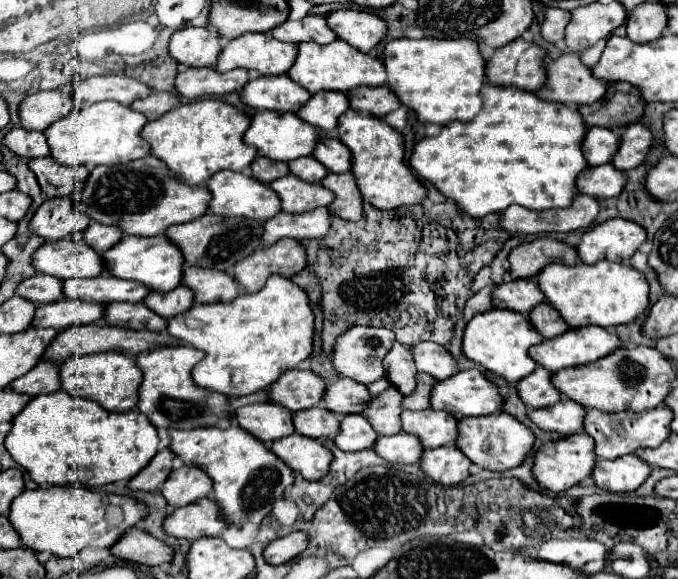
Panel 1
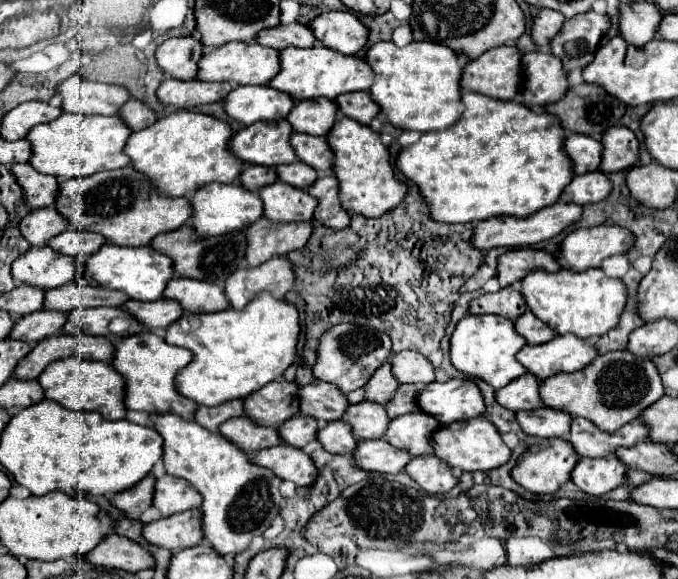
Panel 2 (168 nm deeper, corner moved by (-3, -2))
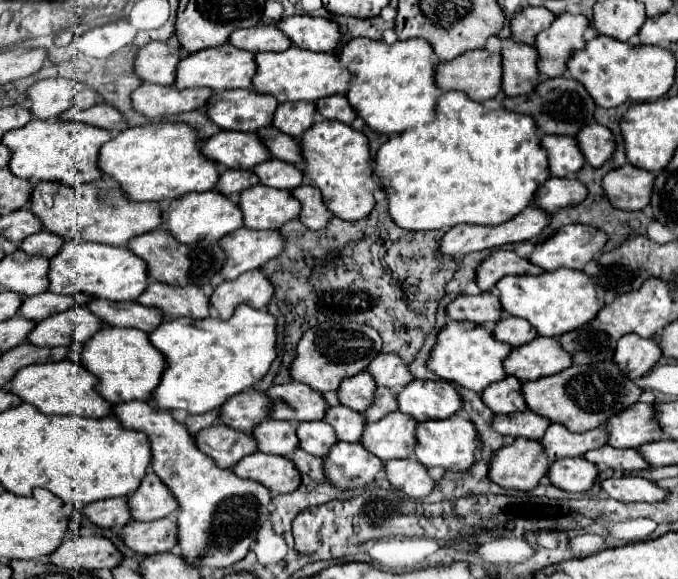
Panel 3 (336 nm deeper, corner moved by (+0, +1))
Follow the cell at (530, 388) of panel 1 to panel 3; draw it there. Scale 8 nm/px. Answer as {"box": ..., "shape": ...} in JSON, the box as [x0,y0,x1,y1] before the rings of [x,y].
{"box":[481,376,527,414],"shape":[[[511,376],[487,386],[481,394],[481,400],[487,408],[491,408],[493,414],[513,414],[527,408],[523,406],[521,382]]]}

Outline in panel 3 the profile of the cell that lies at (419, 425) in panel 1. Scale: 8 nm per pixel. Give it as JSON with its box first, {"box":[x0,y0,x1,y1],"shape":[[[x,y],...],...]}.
{"box":[361,412,415,460],"shape":[[[391,412],[379,422],[367,424],[361,436],[361,446],[381,460],[413,458],[415,422],[405,414]]]}

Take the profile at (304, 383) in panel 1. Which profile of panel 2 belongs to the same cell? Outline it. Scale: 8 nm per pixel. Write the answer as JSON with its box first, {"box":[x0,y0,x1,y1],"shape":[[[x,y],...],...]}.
{"box":[244,381,300,425],"shape":[[[272,381],[244,399],[244,411],[256,421],[262,421],[262,425],[282,425],[300,411],[298,389],[300,387],[294,381]]]}

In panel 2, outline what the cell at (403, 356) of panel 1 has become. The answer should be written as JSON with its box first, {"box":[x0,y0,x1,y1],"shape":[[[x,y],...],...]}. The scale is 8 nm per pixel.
{"box":[366,363,400,403],"shape":[[[384,363],[380,369],[376,369],[374,377],[366,383],[366,399],[370,401],[378,401],[378,403],[388,403],[390,397],[394,397],[394,393],[398,391],[400,383],[398,379],[392,375],[390,363]]]}

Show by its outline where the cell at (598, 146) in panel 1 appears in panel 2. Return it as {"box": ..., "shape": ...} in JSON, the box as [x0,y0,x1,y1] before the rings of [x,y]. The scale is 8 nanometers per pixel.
{"box":[564,135,604,173],"shape":[[[570,135],[564,141],[564,149],[568,157],[574,161],[576,173],[596,171],[600,167],[602,153],[604,153],[602,141],[586,137],[586,135]]]}

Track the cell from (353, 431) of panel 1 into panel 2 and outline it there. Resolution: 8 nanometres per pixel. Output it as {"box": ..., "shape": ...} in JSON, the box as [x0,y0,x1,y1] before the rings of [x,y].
{"box":[318,421,358,455],"shape":[[[332,421],[324,429],[318,431],[318,441],[330,453],[350,455],[358,447],[358,439],[352,433],[352,427],[346,421]]]}

